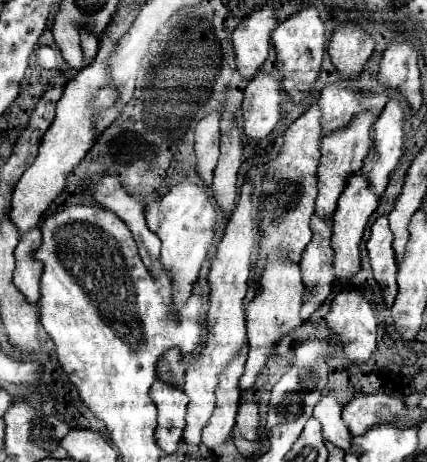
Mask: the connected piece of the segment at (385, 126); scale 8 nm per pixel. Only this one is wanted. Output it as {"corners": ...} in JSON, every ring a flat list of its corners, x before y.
{"corners":[[389,100,377,122,373,124,373,150,365,158,365,176,375,194,383,194,389,182,391,170,397,166,403,154,403,122,405,112,399,100]]}

